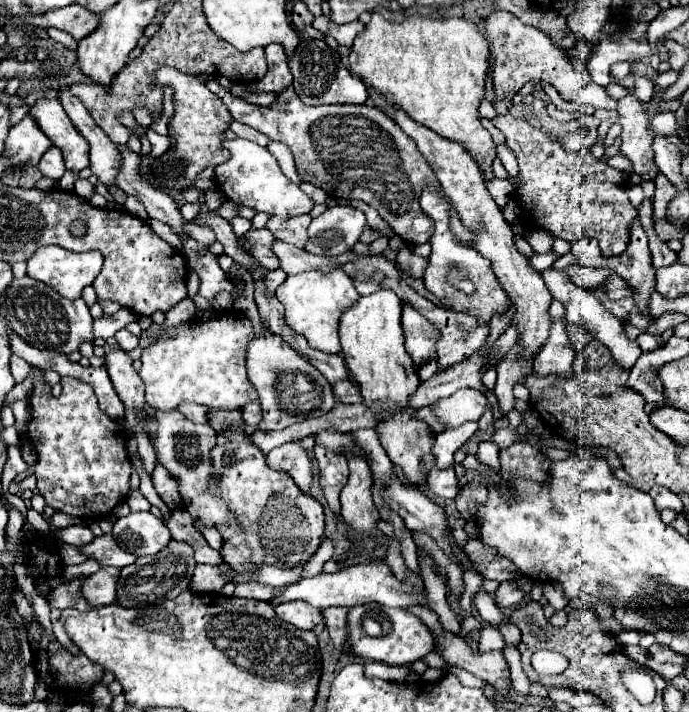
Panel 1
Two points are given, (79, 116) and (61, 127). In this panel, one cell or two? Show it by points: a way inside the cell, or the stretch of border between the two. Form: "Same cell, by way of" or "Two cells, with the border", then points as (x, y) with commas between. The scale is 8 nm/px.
Two cells, with the border (59, 98), (75, 130), (78, 130), (83, 140), (87, 141), (87, 146), (89, 146), (89, 167)

